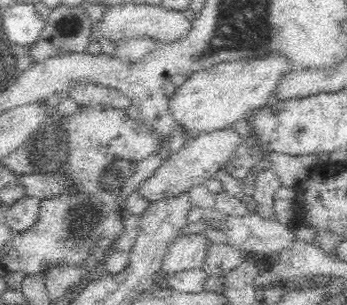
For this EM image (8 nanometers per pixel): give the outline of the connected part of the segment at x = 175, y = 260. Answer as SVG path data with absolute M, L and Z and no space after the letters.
M205 233L179 237L174 245L169 247L165 259L148 289L160 289L162 280L166 280L168 276L177 272L191 268L201 268L206 249L210 243Z

